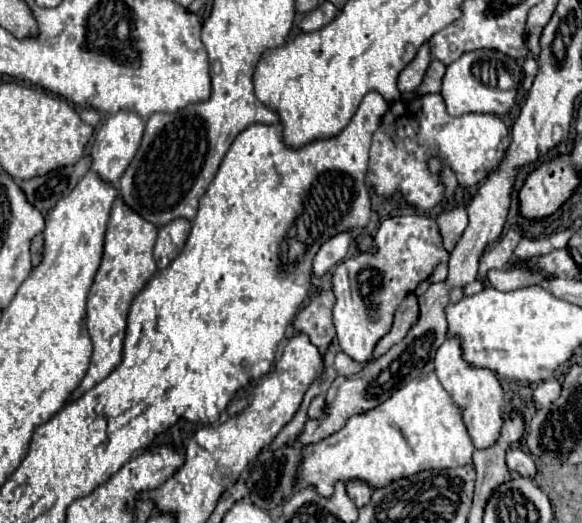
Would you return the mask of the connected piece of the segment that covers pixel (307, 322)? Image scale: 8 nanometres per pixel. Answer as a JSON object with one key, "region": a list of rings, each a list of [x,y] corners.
{"region":[[[322,291],[318,297],[312,297],[310,303],[296,315],[294,327],[310,337],[314,345],[324,353],[334,339],[334,325],[332,325],[332,305],[334,293]]]}

